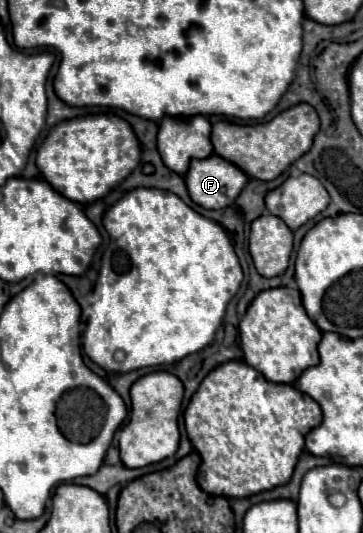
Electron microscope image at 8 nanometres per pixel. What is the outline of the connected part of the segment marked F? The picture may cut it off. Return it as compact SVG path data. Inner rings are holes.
M212 154L204 160L192 160L184 180L194 204L206 210L222 210L234 204L248 176L238 166Z

